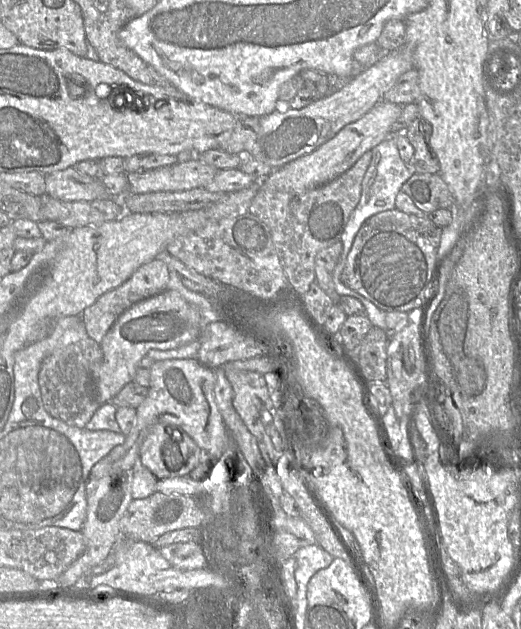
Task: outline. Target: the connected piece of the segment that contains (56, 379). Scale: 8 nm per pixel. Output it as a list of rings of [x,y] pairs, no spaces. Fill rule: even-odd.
[[[87,337],[77,343],[55,350],[42,362],[38,383],[45,410],[68,425],[85,428],[102,405],[96,399],[93,372],[102,362],[103,352],[98,342]]]

